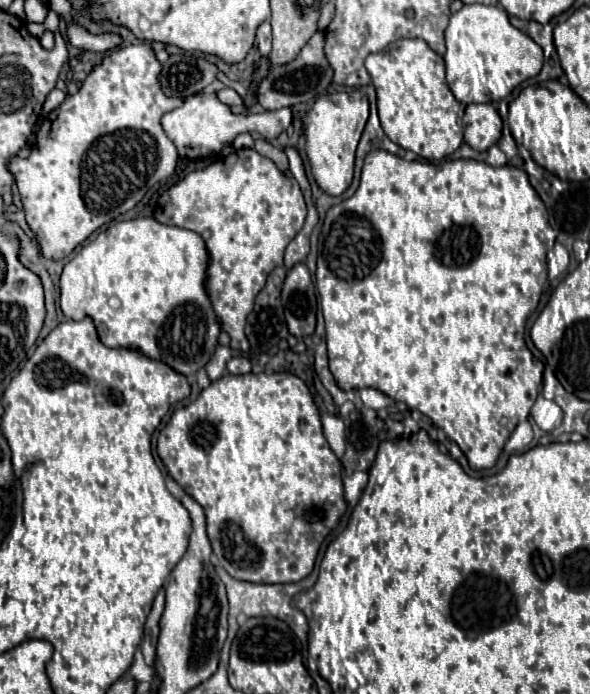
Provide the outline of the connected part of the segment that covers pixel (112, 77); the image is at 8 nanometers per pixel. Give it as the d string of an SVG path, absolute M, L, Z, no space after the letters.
M128 45L128 47L120 47L112 53L108 53L104 57L104 61L100 65L96 65L90 75L86 77L86 81L82 83L82 87L74 93L74 95L68 95L64 99L64 103L54 109L54 117L46 117L46 121L42 123L42 127L38 129L38 135L36 135L36 143L32 145L32 151L26 159L20 159L20 157L12 157L8 161L8 171L12 173L14 181L16 181L16 187L20 191L20 197L22 197L22 205L24 205L24 213L26 213L26 221L30 225L30 229L34 231L36 239L38 239L38 245L40 245L40 253L44 259L48 261L60 261L60 259L66 259L74 249L76 245L80 245L84 239L88 239L98 227L102 227L104 223L116 219L118 215L130 211L142 197L144 193L154 185L154 183L160 182L160 179L171 179L176 169L176 161L178 161L178 153L176 153L176 147L174 143L168 139L168 135L164 133L162 129L162 115L176 109L178 105L182 105L182 99L170 99L162 93L160 85L158 85L158 73L160 73L160 63L156 61L154 57L154 51L150 45Z

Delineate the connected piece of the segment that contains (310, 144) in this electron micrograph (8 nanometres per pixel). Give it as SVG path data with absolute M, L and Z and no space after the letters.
M360 91L330 93L318 97L312 109L302 117L306 135L306 155L312 167L312 175L322 191L328 195L342 195L354 173L354 153L368 121L368 99Z

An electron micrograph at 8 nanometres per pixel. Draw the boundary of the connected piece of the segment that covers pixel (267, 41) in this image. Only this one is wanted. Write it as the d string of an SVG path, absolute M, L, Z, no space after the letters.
M264 21L258 31L256 31L256 43L262 55L268 55L272 49L272 29L270 29L270 21Z

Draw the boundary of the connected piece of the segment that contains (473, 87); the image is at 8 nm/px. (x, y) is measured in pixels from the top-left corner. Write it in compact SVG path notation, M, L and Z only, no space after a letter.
M464 5L460 11L456 11L450 17L448 29L446 29L446 81L454 97L462 105L470 103L492 103L498 99L504 99L510 95L522 81L536 77L542 69L544 63L544 53L542 47L536 45L526 33L518 31L516 27L510 25L508 13L496 5Z

